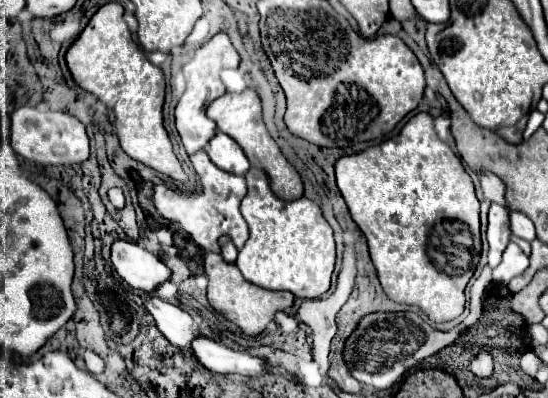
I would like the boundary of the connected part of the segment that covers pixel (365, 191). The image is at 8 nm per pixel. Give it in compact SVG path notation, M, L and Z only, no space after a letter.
M417 112L395 138L359 154L341 156L335 162L335 178L353 222L367 238L369 254L387 298L421 308L433 322L449 322L461 316L465 306L463 290L481 252L479 200L459 156L433 130L431 114Z

